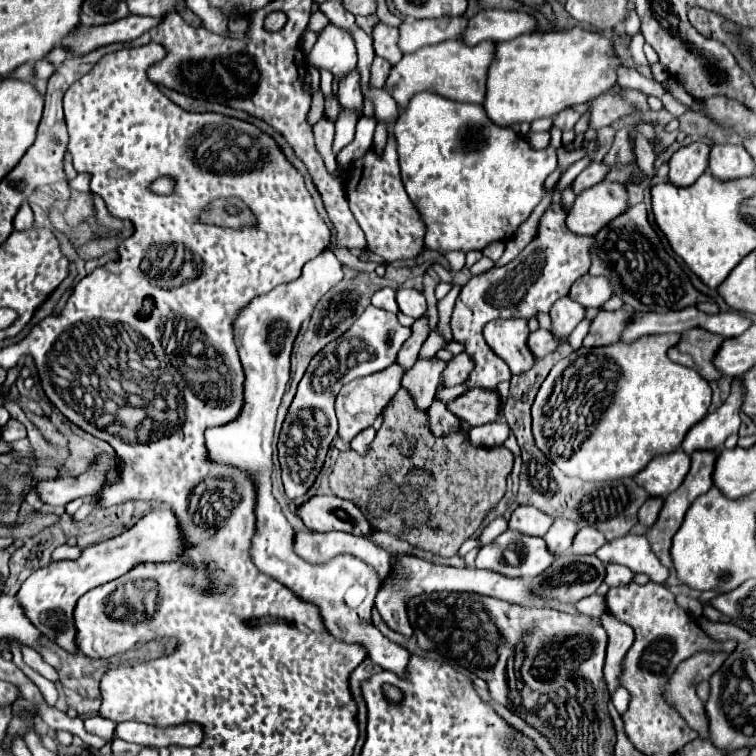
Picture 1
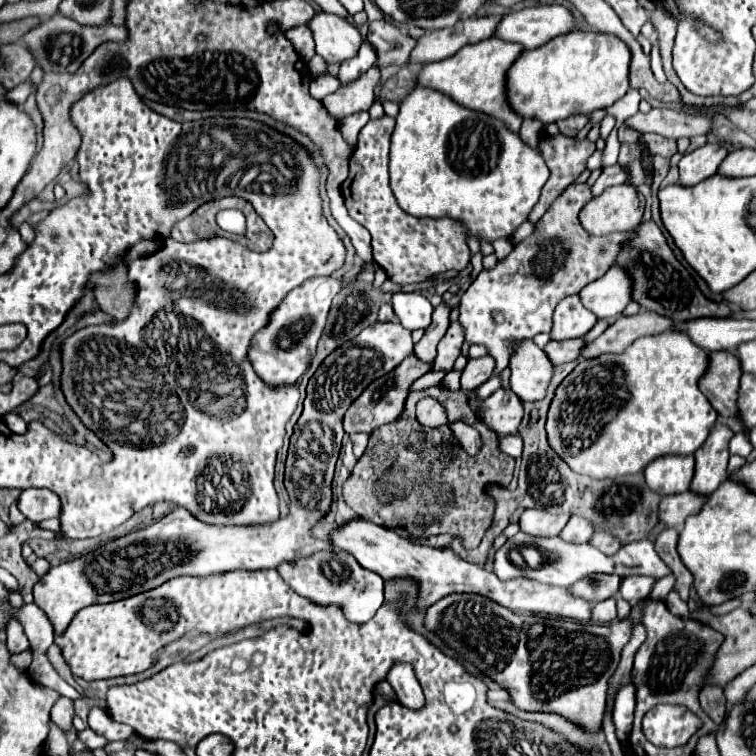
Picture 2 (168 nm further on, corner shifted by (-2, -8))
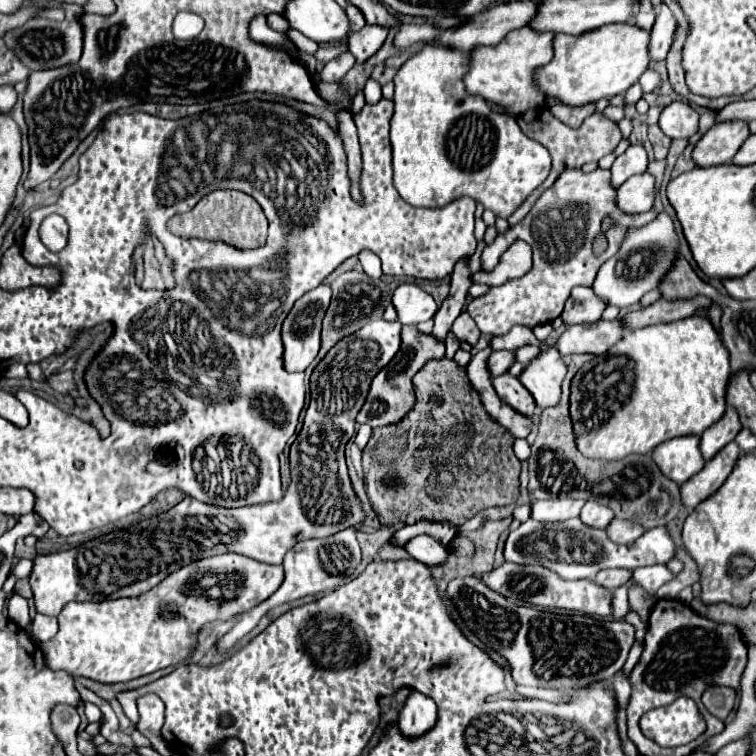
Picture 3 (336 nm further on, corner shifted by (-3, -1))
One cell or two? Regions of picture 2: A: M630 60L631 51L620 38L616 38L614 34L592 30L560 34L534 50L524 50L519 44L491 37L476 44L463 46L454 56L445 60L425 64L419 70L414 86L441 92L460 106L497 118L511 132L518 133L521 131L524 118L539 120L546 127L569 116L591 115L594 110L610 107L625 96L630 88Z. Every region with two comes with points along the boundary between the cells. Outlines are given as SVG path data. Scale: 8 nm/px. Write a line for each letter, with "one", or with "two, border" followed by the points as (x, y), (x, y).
A: two, border (524, 51), (512, 62), (505, 72), (506, 101), (510, 109), (522, 119)

